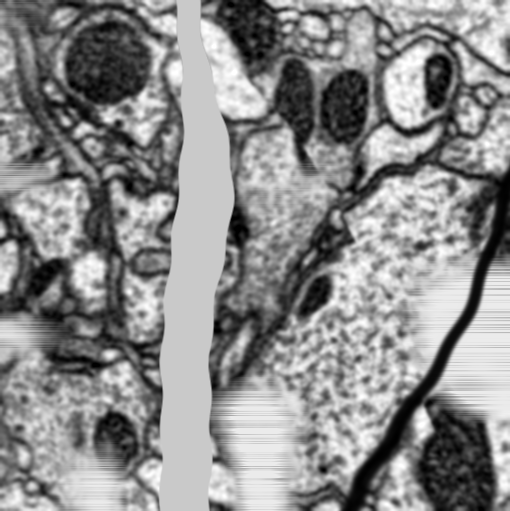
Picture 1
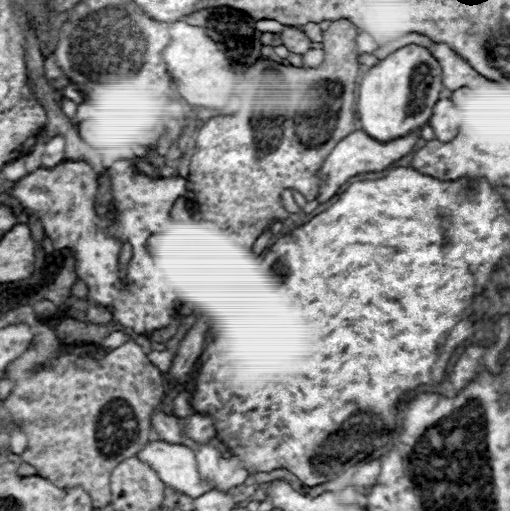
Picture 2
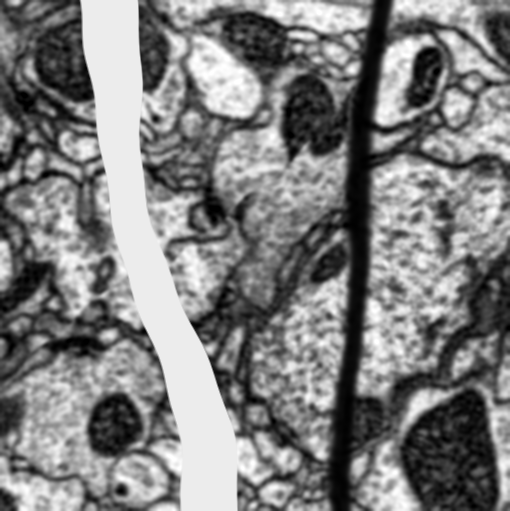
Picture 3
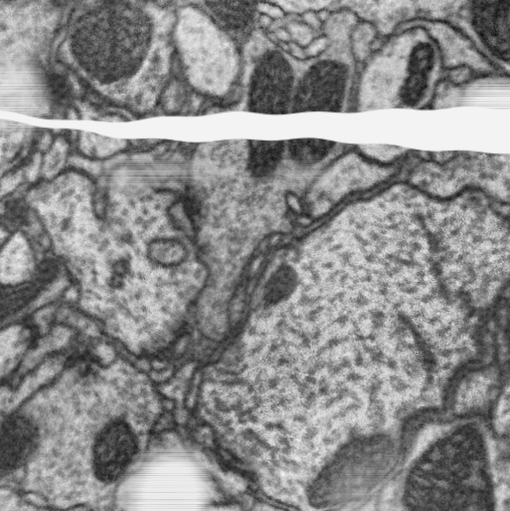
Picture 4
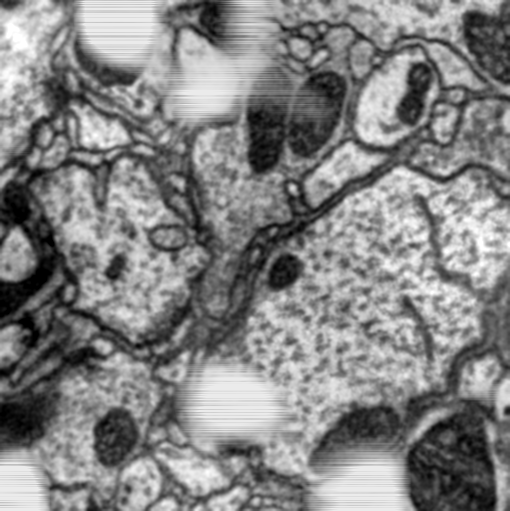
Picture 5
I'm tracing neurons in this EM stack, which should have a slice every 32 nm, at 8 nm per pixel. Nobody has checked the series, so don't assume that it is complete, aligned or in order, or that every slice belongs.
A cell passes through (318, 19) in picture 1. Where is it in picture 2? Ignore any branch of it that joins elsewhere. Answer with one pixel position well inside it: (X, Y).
(294, 39)

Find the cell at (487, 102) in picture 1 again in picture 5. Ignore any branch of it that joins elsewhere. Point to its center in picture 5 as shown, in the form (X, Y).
(457, 96)

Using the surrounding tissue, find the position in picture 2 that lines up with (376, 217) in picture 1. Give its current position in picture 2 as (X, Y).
(345, 223)

